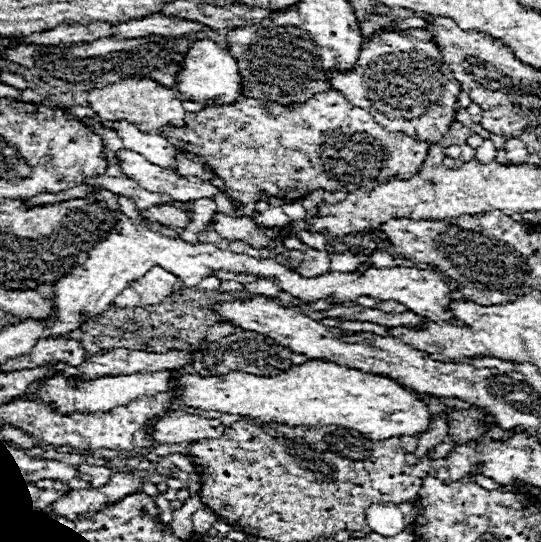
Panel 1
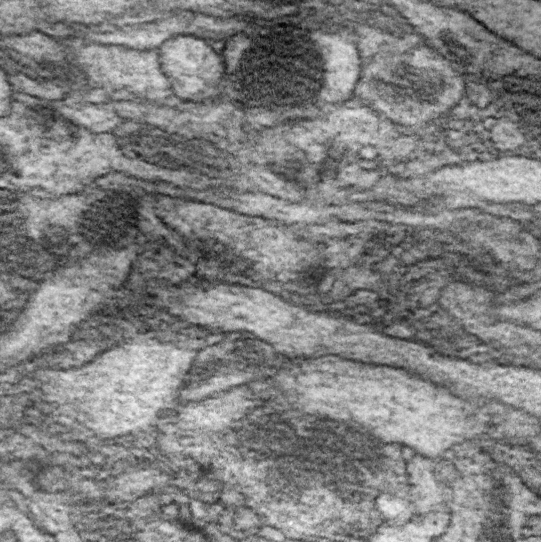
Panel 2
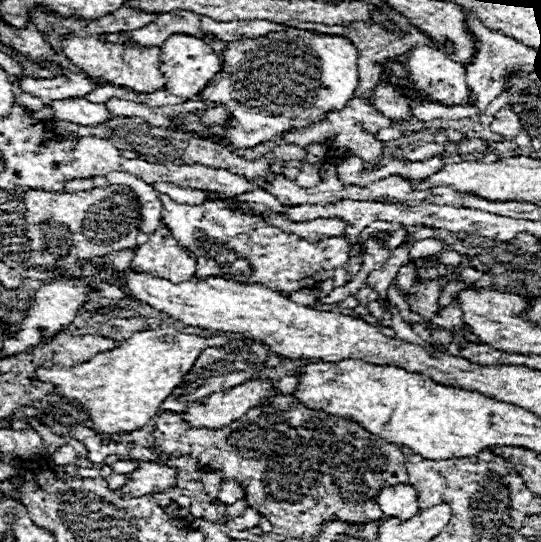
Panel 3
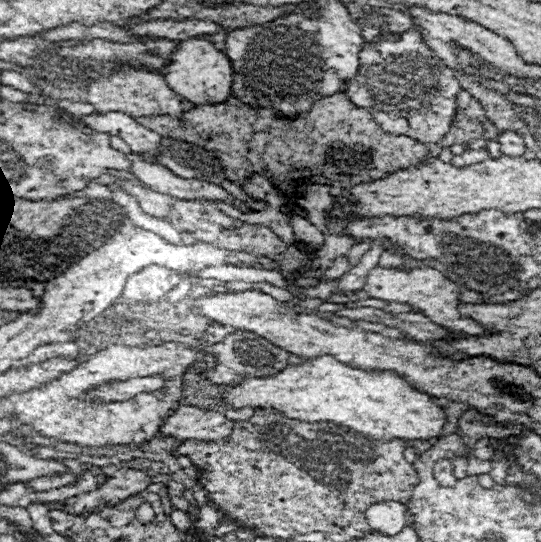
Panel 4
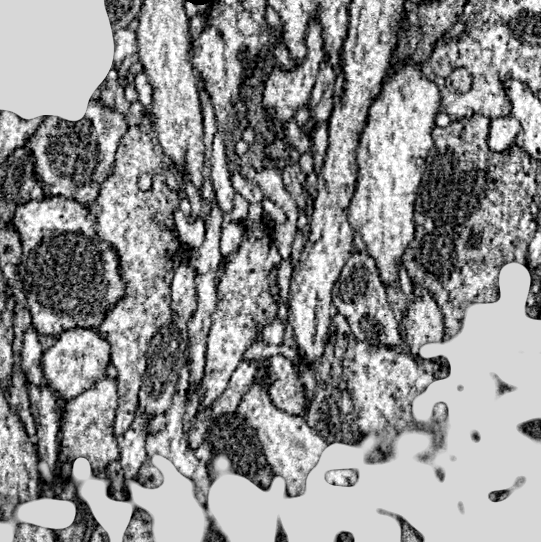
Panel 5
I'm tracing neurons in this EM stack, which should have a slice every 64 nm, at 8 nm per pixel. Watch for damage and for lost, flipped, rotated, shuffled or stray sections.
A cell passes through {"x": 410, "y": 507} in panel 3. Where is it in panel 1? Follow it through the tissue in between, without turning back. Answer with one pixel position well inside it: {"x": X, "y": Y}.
{"x": 387, "y": 520}

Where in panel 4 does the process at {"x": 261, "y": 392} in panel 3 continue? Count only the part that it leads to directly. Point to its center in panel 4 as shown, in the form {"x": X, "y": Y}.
{"x": 190, "y": 423}

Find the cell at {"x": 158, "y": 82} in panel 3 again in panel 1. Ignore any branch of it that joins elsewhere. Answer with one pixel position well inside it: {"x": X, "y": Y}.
{"x": 141, "y": 100}

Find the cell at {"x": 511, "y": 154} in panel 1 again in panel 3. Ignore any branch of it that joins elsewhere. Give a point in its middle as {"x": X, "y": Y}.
{"x": 506, "y": 124}

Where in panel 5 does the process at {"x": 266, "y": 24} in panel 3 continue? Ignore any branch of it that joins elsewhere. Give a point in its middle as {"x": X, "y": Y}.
{"x": 32, "y": 352}

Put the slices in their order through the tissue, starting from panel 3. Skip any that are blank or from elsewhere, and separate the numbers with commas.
3, 2, 5, 4, 1

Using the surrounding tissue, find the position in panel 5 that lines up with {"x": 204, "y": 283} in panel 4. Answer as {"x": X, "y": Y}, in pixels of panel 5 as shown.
{"x": 287, "y": 336}

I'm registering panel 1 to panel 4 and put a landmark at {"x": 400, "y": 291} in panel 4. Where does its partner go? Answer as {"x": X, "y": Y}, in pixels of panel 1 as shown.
{"x": 400, "y": 291}

